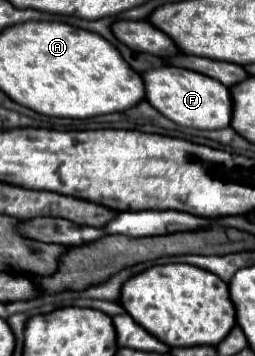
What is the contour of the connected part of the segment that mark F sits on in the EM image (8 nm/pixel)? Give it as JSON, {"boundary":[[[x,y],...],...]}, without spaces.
{"boundary":[[[177,66],[147,70],[143,74],[143,80],[147,88],[147,102],[175,124],[197,130],[221,130],[229,126],[233,116],[233,98],[231,90],[219,80]]]}

